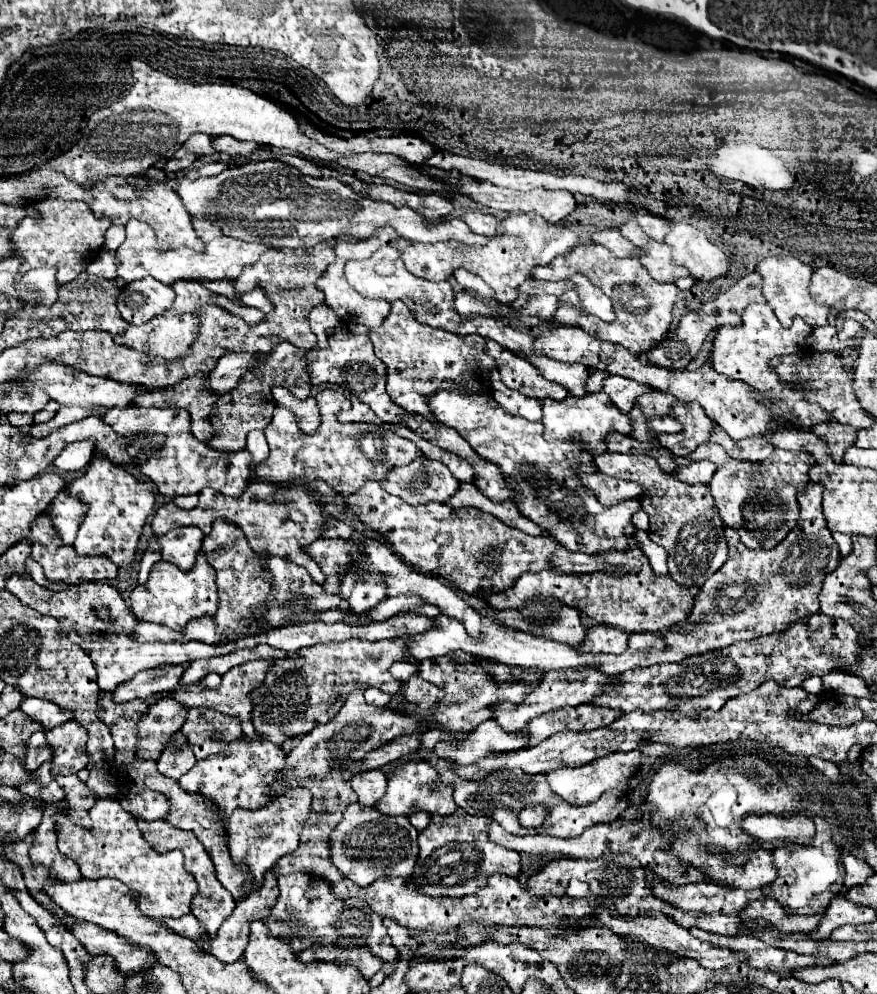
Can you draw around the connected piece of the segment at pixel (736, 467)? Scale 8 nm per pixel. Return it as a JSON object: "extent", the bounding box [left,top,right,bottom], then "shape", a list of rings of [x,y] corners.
{"extent":[689,443,813,549],"shape":[[[705,443],[689,457],[709,459],[717,465],[717,473],[709,483],[715,505],[721,513],[723,523],[739,533],[745,547],[773,549],[795,527],[799,517],[799,509],[795,509],[795,495],[809,481],[807,473],[813,467],[813,457],[809,453],[775,449],[769,459],[763,459],[761,463],[749,463],[729,459],[729,455],[725,455],[725,449],[717,443]]]}

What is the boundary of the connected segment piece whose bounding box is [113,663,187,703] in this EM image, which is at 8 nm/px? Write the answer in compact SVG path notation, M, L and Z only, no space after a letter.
M187 663L169 667L169 671L157 671L157 669L141 671L133 679L129 679L129 683L117 685L113 689L113 699L117 703L125 703L133 699L147 699L149 695L155 695L161 691L171 691L179 685L179 677L185 667Z

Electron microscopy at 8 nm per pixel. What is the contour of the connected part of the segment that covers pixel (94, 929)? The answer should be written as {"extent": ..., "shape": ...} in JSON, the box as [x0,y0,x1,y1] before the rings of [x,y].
{"extent":[65,921,157,973],"shape":[[[79,921],[75,925],[65,925],[65,927],[81,941],[81,945],[87,949],[91,957],[109,955],[117,961],[117,967],[123,973],[145,969],[157,961],[147,949],[129,945],[123,937],[101,929],[99,925]]]}

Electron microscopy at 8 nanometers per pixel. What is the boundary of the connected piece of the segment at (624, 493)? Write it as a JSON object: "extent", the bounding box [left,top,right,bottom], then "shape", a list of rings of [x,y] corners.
{"extent":[581,471,643,507],"shape":[[[599,471],[581,475],[581,483],[583,483],[585,489],[593,491],[597,495],[599,503],[605,505],[605,507],[613,507],[613,503],[621,503],[625,499],[641,501],[641,495],[643,495],[643,487],[641,485],[603,475]]]}

